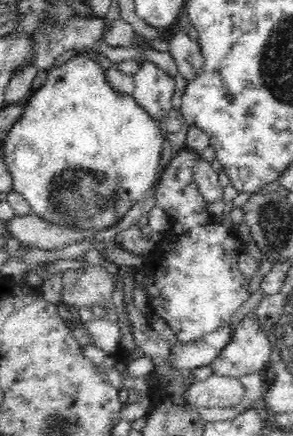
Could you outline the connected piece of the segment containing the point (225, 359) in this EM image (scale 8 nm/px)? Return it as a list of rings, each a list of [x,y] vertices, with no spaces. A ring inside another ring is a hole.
[[[252,312],[239,323],[231,342],[211,364],[213,374],[223,377],[243,376],[263,372],[270,363],[271,342]]]

